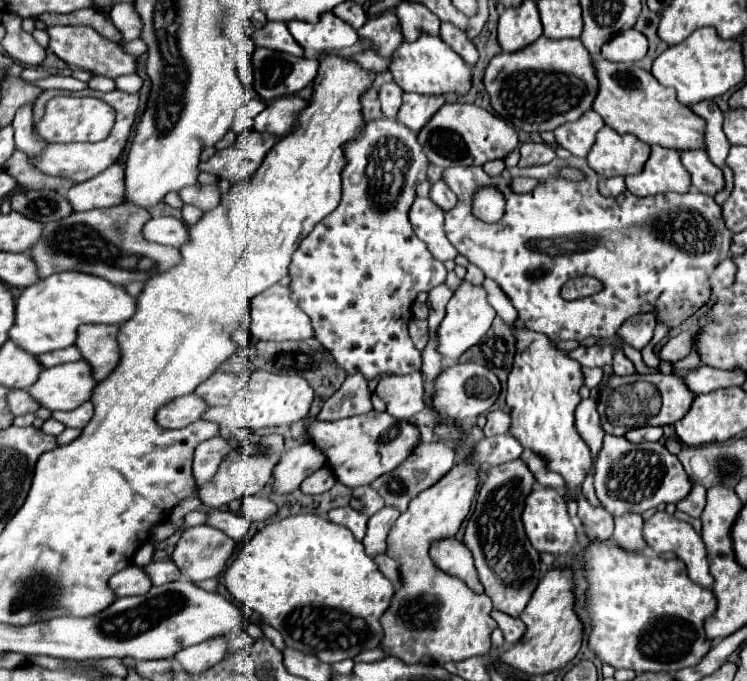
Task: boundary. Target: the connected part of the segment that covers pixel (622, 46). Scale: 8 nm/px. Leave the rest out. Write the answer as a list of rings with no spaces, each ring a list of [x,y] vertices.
[[[628,29],[602,47],[602,57],[614,63],[636,63],[648,51],[648,39],[638,29]]]

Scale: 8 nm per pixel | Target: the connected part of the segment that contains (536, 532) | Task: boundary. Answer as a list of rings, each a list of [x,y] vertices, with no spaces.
[[[538,487],[532,491],[532,495],[528,495],[528,501],[526,501],[526,507],[524,507],[524,513],[522,513],[522,521],[524,521],[524,529],[526,529],[526,535],[532,543],[532,547],[538,551],[538,553],[552,553],[552,555],[564,555],[564,553],[570,553],[576,545],[576,527],[572,525],[570,517],[568,517],[568,511],[566,511],[566,501],[564,497],[548,487]]]

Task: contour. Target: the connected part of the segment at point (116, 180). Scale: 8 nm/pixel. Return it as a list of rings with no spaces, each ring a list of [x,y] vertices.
[[[116,161],[100,175],[70,187],[66,197],[74,207],[74,211],[90,211],[118,205],[122,199],[122,189],[124,189],[124,165]]]

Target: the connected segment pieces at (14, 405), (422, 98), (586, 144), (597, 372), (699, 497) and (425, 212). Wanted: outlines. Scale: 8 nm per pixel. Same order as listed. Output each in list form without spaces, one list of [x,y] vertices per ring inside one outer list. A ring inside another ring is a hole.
[[[12,389],[6,397],[8,401],[8,409],[12,411],[12,415],[26,415],[26,413],[36,413],[38,411],[38,403],[22,389]]]
[[[404,93],[402,95],[402,107],[398,111],[398,123],[410,127],[414,133],[432,119],[432,115],[446,103],[446,97],[428,97],[428,95],[416,95],[416,93]]]
[[[588,111],[578,121],[564,123],[564,127],[560,125],[554,131],[554,135],[556,135],[556,141],[560,147],[568,149],[576,157],[586,157],[590,147],[594,145],[596,133],[602,127],[604,127],[604,121],[600,119],[600,115],[596,115],[594,111]]]
[[[582,367],[582,373],[584,373],[584,381],[588,383],[588,389],[592,387],[598,387],[602,383],[602,369],[600,367]]]
[[[694,485],[692,491],[688,493],[688,497],[682,499],[680,503],[676,503],[676,509],[680,509],[680,511],[688,513],[690,517],[698,519],[702,509],[704,509],[704,505],[706,505],[706,489],[700,487],[700,485]]]
[[[416,197],[412,209],[410,209],[410,223],[418,235],[428,247],[428,251],[438,261],[448,261],[458,255],[458,251],[450,245],[450,241],[444,235],[444,211],[432,203],[432,199]]]

